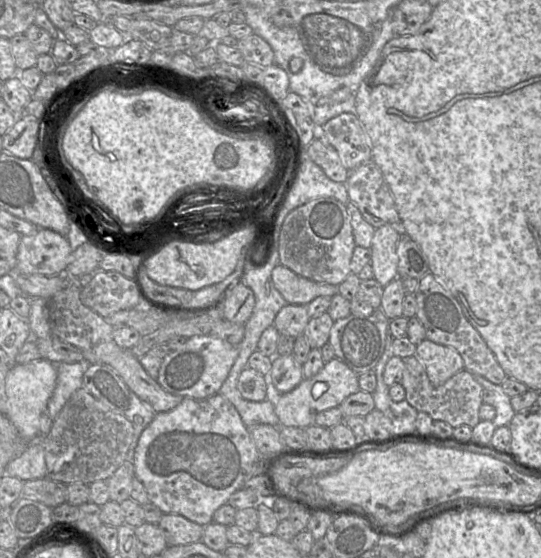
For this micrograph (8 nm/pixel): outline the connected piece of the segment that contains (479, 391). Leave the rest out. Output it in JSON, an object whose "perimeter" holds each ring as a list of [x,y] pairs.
{"perimeter":[[[416,356],[404,360],[404,371],[400,384],[405,389],[405,400],[418,412],[428,414],[433,420],[444,421],[456,428],[461,425],[475,427],[481,420],[479,409],[483,404],[483,387],[475,380],[474,374],[461,370],[441,386],[434,386],[426,373],[423,363]]]}

